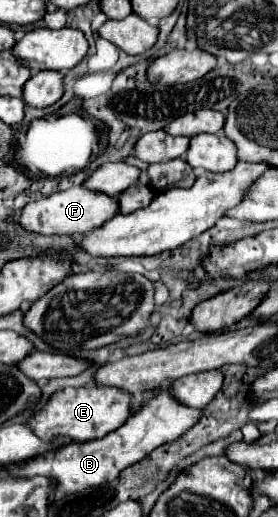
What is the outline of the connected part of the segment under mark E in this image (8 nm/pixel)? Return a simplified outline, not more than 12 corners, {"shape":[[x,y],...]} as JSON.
{"shape":[[120,387],[56,391],[28,427],[90,441],[130,417]]}

